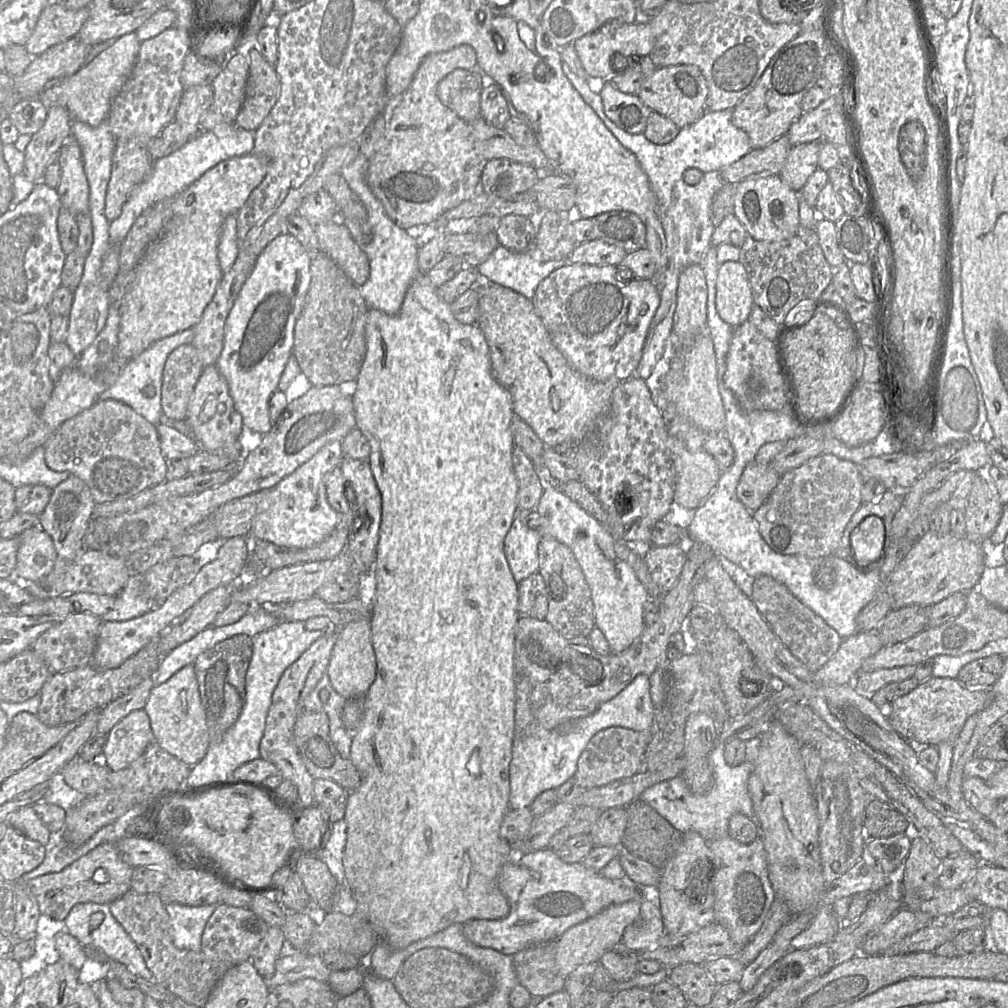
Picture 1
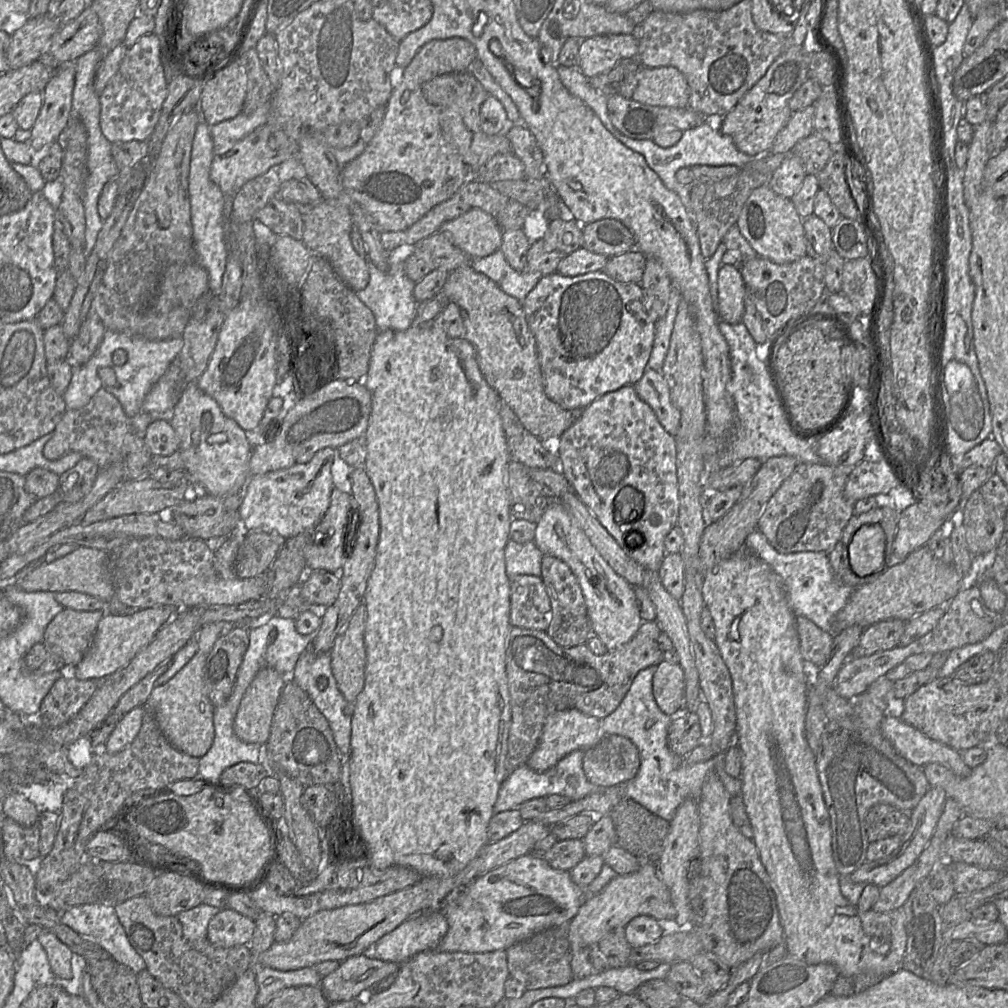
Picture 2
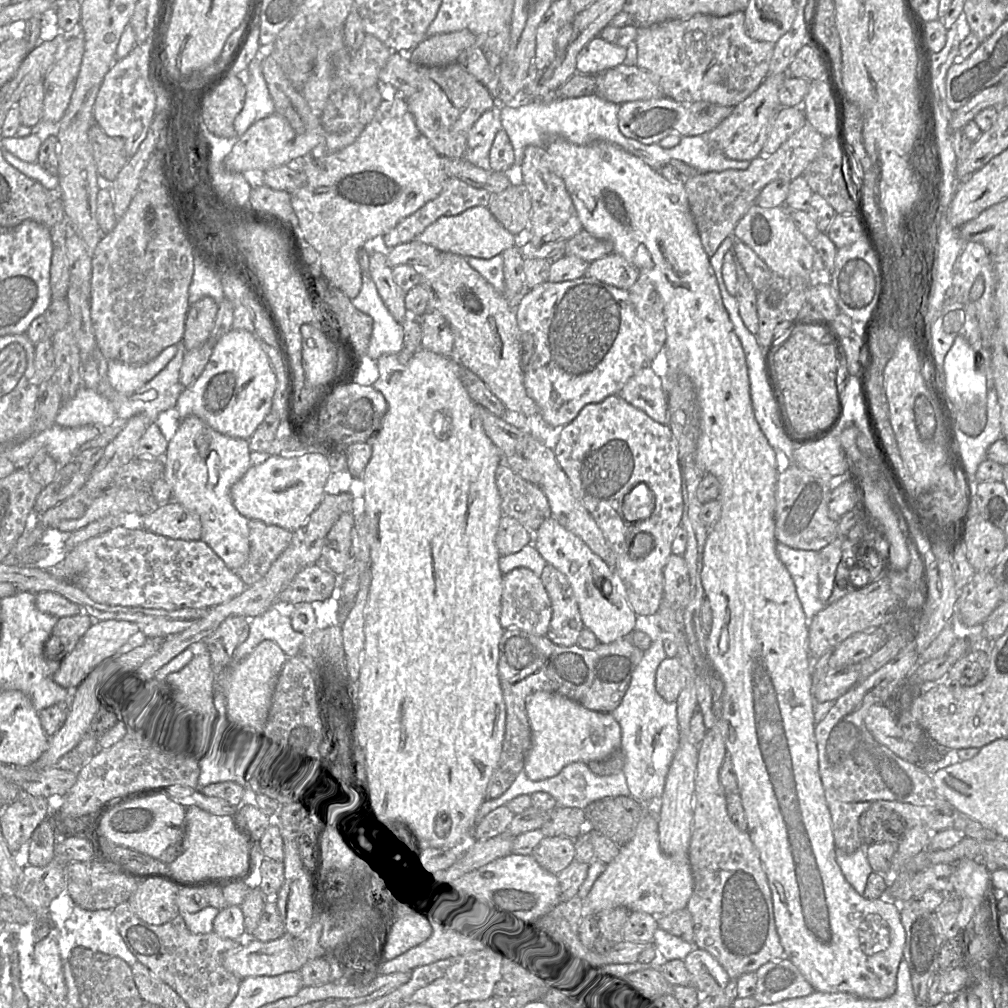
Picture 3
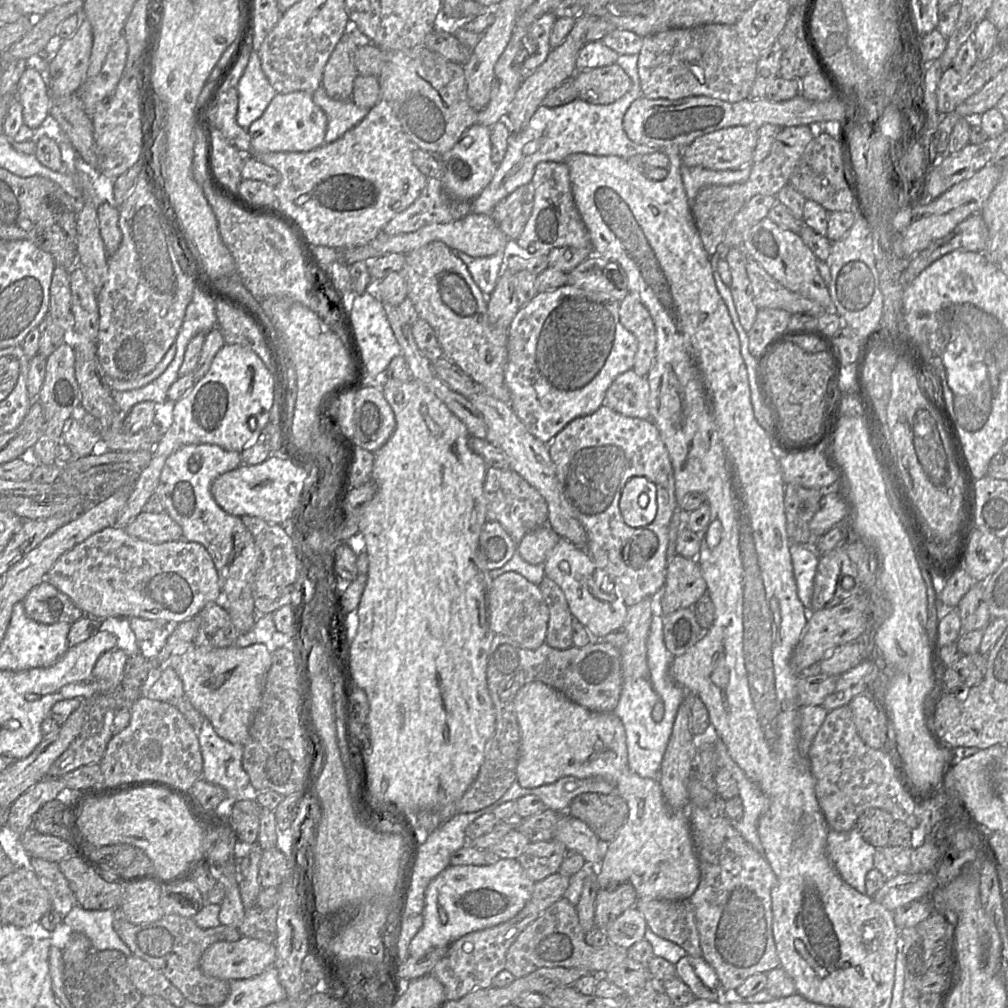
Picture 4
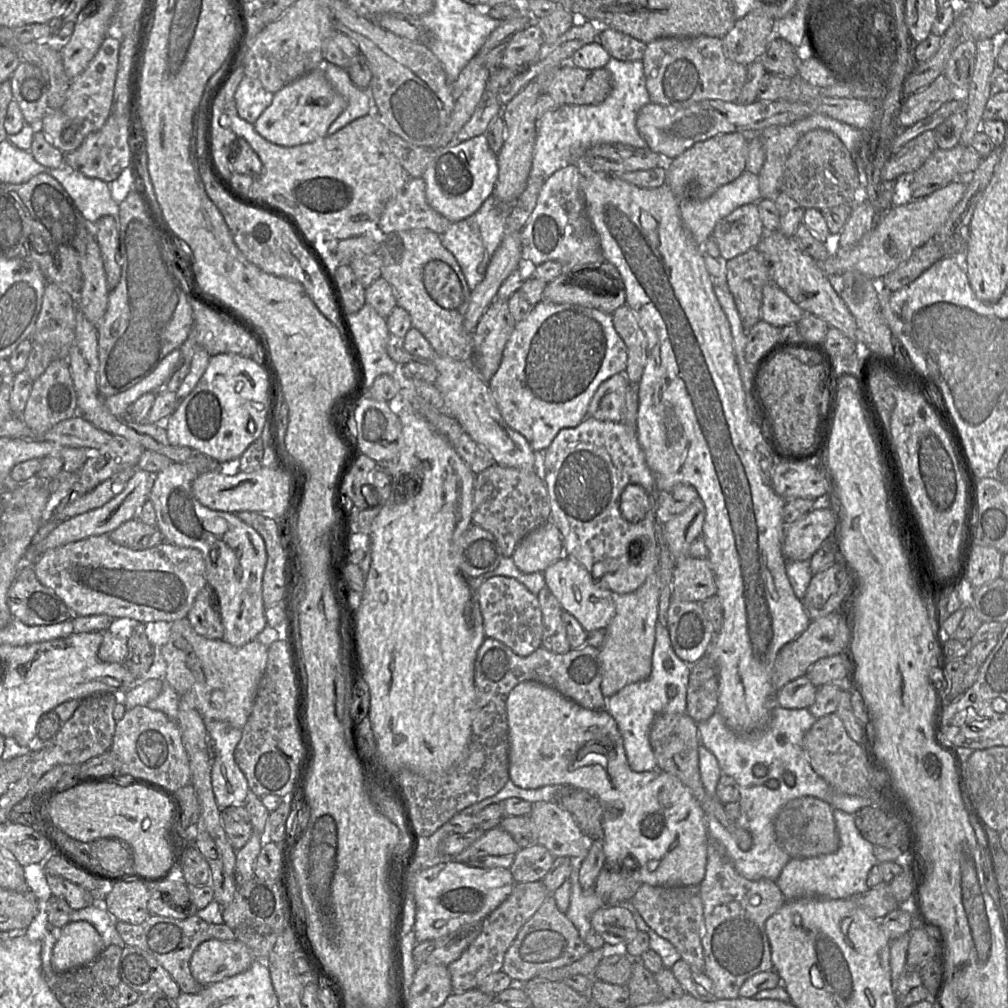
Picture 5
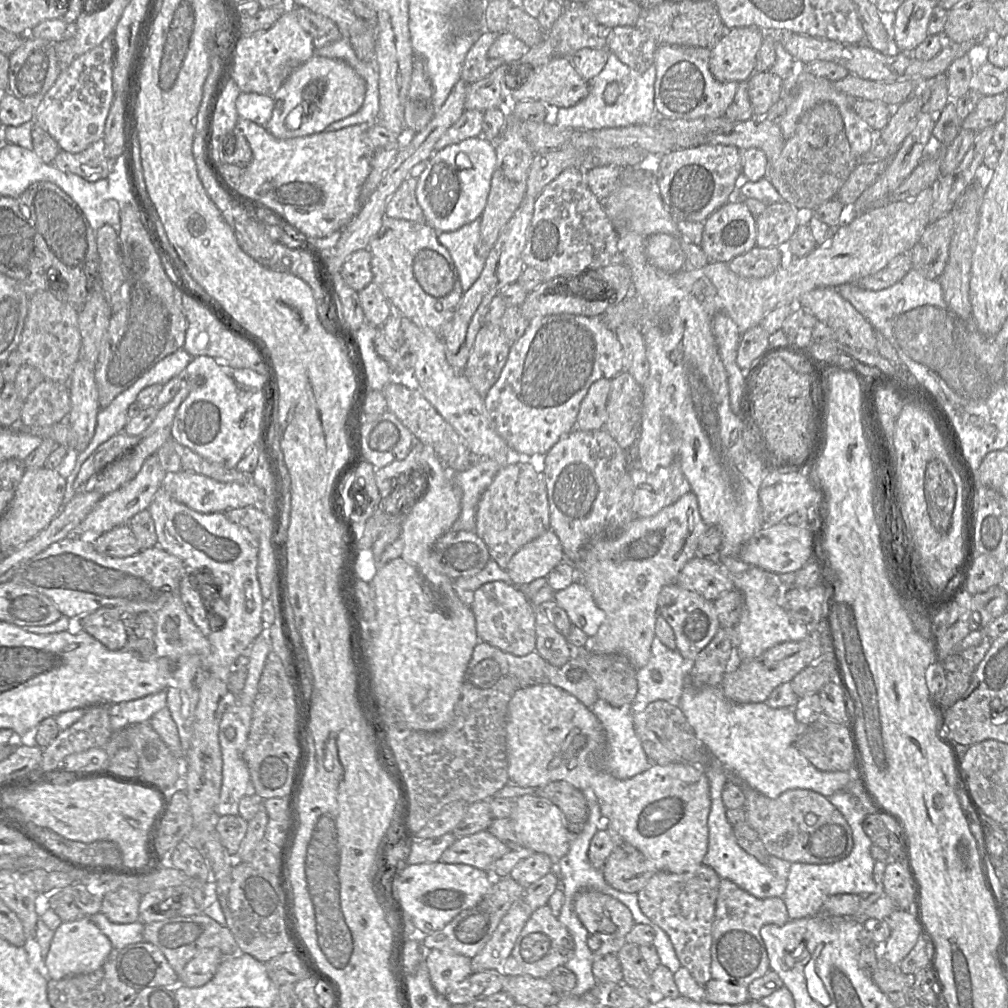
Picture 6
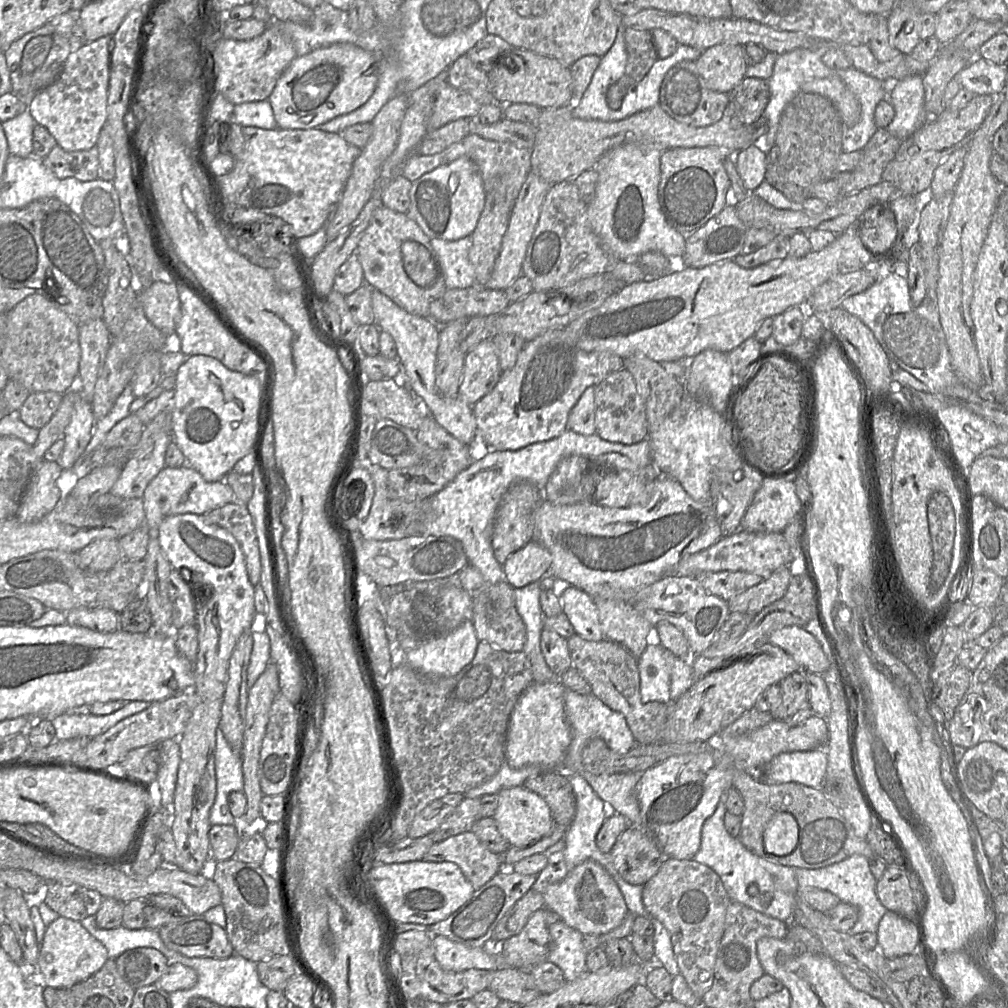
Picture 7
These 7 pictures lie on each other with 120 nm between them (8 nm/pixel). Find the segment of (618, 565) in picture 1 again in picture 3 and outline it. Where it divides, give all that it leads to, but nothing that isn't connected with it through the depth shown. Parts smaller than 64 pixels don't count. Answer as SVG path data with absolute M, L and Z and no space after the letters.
M553 517L540 525L533 534L532 544L548 564L566 576L578 603L584 627L591 630L601 644L628 637L635 628L636 614L627 600L625 586L614 569Z

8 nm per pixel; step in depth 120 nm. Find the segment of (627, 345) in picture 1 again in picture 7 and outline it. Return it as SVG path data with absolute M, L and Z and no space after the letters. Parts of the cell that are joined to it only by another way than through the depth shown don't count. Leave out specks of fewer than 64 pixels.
M565 328L547 330L524 344L514 367L502 372L494 389L472 406L478 440L490 449L516 451L561 435L567 430L567 419L571 409L586 388L597 385L609 374L623 367L623 359L615 354L584 351L576 347Z

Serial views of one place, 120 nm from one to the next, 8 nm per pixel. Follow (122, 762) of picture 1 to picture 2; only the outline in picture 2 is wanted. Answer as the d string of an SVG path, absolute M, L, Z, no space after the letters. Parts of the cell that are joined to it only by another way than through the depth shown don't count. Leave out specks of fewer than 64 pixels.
M136 707L122 716L106 744L93 748L93 755L116 754L130 745L142 726L145 707Z

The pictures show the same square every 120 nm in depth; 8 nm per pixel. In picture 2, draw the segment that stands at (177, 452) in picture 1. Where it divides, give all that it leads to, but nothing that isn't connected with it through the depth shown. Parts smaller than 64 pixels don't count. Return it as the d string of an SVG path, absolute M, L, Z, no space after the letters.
M164 420L154 421L148 426L144 442L153 456L170 456L180 447L180 440L175 430Z

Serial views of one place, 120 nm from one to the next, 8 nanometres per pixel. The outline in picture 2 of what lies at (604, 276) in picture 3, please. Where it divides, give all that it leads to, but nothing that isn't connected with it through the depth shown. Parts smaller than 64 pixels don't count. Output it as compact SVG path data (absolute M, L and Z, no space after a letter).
M639 250L619 254L608 258L605 267L602 269L611 278L622 283L640 283L647 257Z

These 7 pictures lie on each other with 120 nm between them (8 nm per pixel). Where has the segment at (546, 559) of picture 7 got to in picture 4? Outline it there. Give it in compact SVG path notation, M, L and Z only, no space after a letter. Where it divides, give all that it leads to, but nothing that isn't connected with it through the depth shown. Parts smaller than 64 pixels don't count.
M547 524L526 534L517 544L517 553L529 564L543 564L560 539Z

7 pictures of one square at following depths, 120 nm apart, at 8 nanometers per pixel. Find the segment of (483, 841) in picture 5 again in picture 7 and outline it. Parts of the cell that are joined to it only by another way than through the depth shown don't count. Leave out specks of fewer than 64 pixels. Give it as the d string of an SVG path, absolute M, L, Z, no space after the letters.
M467 831L435 842L423 860L455 863L477 890L502 870L503 855L491 852L473 832Z

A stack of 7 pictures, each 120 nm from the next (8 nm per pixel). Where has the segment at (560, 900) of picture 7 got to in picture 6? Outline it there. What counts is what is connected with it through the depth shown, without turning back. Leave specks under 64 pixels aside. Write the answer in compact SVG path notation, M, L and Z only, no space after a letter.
M582 889L575 895L574 910L589 934L602 942L626 937L635 924L625 904L592 889Z

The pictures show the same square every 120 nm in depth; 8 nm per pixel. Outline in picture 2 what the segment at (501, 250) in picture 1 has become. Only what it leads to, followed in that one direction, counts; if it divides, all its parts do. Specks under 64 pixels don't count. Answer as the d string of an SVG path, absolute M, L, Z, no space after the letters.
M500 249L488 256L472 259L470 266L493 280L506 294L521 302L543 277L537 272L513 269Z

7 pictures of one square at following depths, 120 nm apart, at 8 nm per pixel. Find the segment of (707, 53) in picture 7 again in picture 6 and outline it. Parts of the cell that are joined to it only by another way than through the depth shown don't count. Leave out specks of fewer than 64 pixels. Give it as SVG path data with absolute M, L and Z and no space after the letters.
M755 26L727 29L710 49L709 68L721 82L747 81L755 73L756 55L764 31Z

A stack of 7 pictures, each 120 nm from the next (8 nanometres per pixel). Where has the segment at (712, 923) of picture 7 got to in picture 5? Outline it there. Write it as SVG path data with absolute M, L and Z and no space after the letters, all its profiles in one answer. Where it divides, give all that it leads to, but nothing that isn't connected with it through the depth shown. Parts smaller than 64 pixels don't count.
M643 883L631 898L631 902L647 925L677 949L682 960L691 967L692 971L705 972L701 942L704 932L704 915L699 885L654 886Z

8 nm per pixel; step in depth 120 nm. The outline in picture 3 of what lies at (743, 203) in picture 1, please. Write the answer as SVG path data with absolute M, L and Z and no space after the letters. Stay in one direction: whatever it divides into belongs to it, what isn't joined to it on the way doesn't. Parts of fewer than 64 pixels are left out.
M753 204L733 231L736 241L749 246L769 267L773 275L783 278L809 277L814 269L815 249L795 226L787 207L763 208Z

